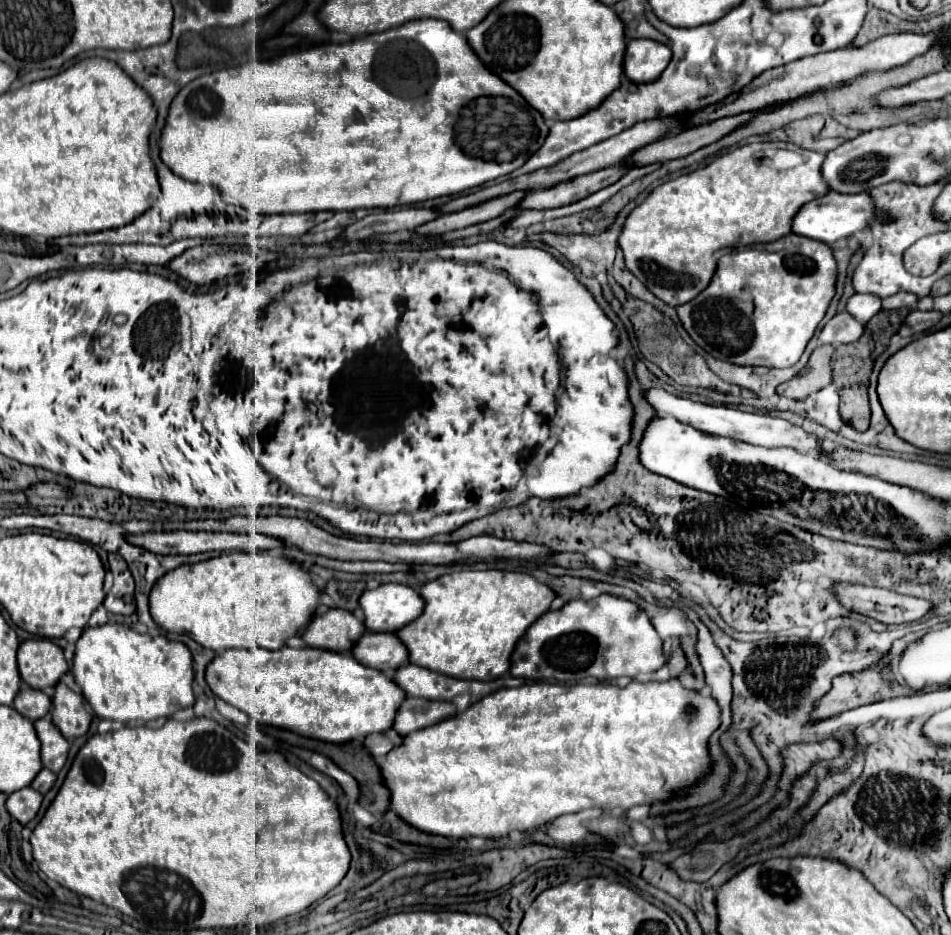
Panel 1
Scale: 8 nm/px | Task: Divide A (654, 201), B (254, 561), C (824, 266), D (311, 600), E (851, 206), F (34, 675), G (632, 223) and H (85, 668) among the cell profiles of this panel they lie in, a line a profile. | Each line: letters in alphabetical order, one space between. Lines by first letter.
A G
B D
C
E
F
H

